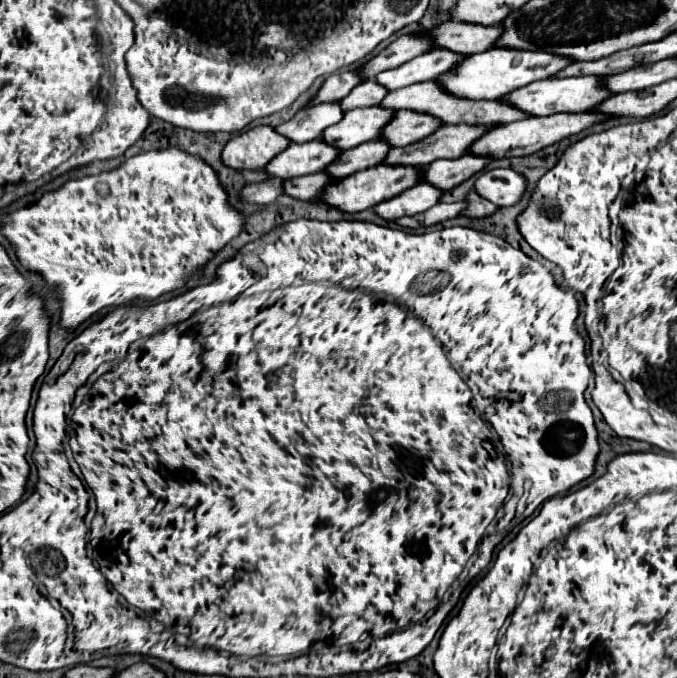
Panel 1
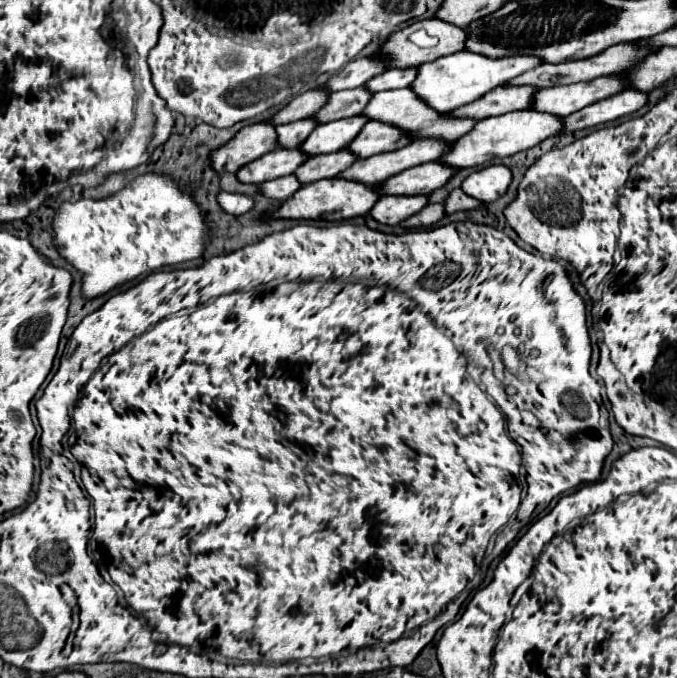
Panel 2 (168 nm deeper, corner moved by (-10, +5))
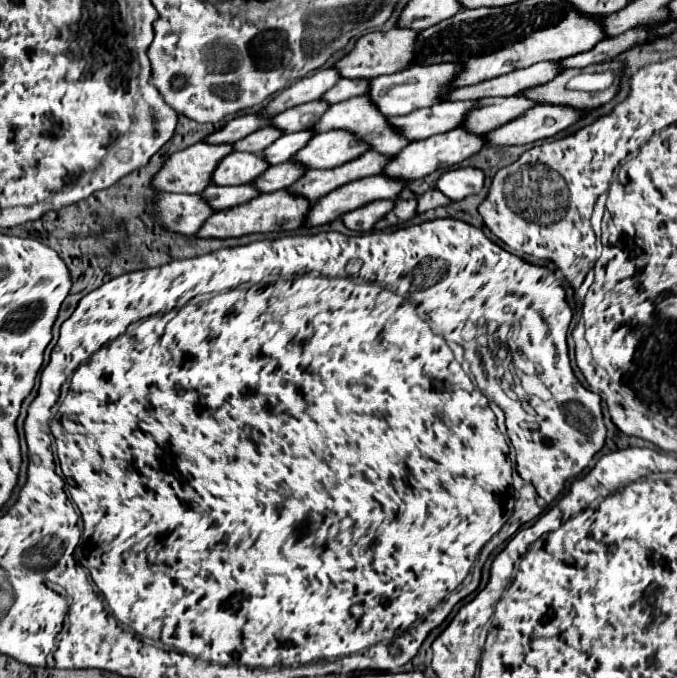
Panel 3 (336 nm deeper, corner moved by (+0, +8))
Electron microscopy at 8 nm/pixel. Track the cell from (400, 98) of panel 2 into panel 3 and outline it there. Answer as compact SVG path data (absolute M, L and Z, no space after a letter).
M356 96L338 104L332 104L328 108L326 114L322 114L320 122L316 122L316 126L310 128L314 134L322 134L322 132L330 132L330 130L348 130L350 134L354 134L358 140L366 142L370 150L384 154L384 156L394 156L396 152L400 152L408 140L400 138L400 134L386 122L386 116L382 116L378 112L378 108L368 100L368 96Z

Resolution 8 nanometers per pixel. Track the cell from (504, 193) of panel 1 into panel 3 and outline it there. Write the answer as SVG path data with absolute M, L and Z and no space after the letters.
M452 168L446 170L436 180L436 190L440 190L452 202L462 200L470 194L478 194L484 186L484 172L478 168Z

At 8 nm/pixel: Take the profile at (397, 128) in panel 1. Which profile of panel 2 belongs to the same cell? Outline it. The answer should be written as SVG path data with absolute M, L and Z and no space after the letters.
M368 121L360 135L346 149L364 159L378 153L402 149L408 143L410 137L406 137L402 129L394 129L394 125L382 125L382 121Z

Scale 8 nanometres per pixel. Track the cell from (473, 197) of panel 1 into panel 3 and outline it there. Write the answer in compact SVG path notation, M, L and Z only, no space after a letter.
M428 190L424 194L418 196L418 212L426 212L426 210L432 210L432 208L438 208L438 206L446 206L450 204L448 198L444 198L444 194L440 194L438 190Z

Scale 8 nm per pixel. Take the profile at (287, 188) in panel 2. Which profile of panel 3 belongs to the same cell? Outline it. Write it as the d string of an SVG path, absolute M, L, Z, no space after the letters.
M210 184L204 192L200 192L200 196L208 202L208 206L212 206L214 212L244 204L258 194L260 192L252 184L242 184L242 186L214 186L214 184Z

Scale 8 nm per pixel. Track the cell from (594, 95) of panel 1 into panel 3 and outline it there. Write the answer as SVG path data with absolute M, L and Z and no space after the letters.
M440 102L430 108L414 110L406 116L390 118L390 126L394 126L408 140L424 140L434 134L442 134L454 130L462 124L466 112L476 102Z

